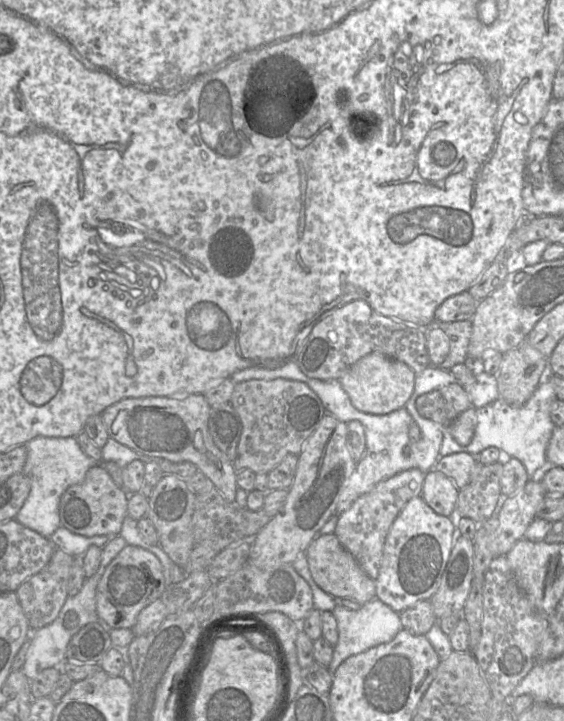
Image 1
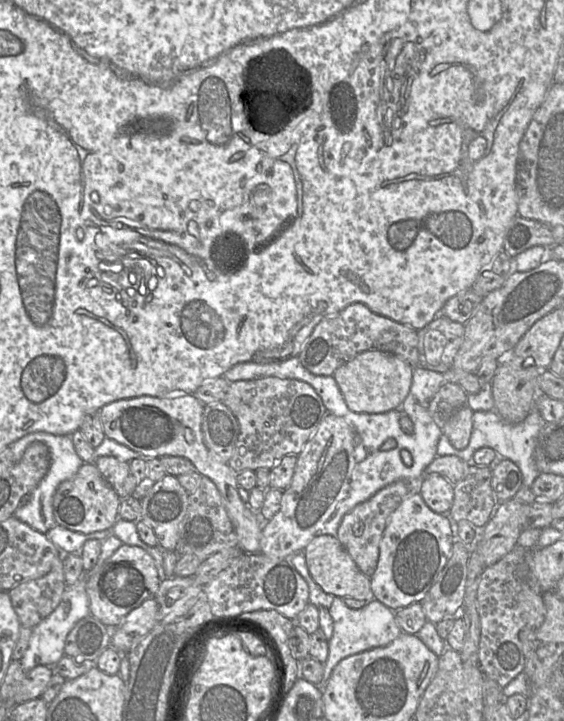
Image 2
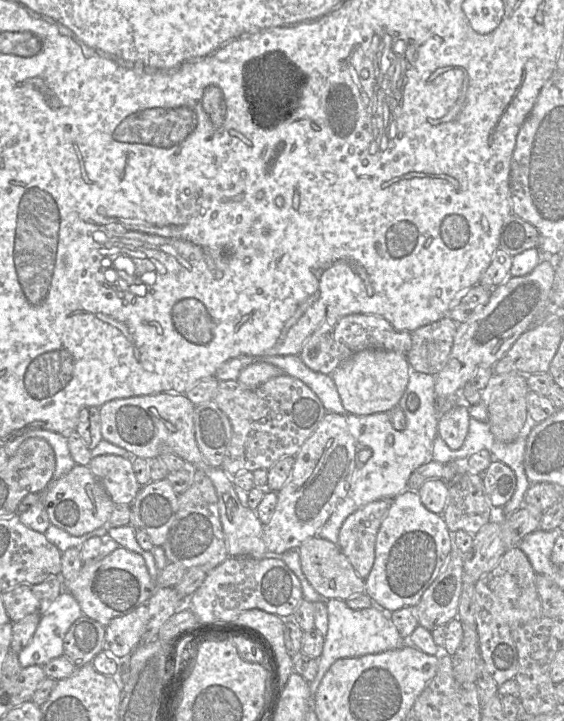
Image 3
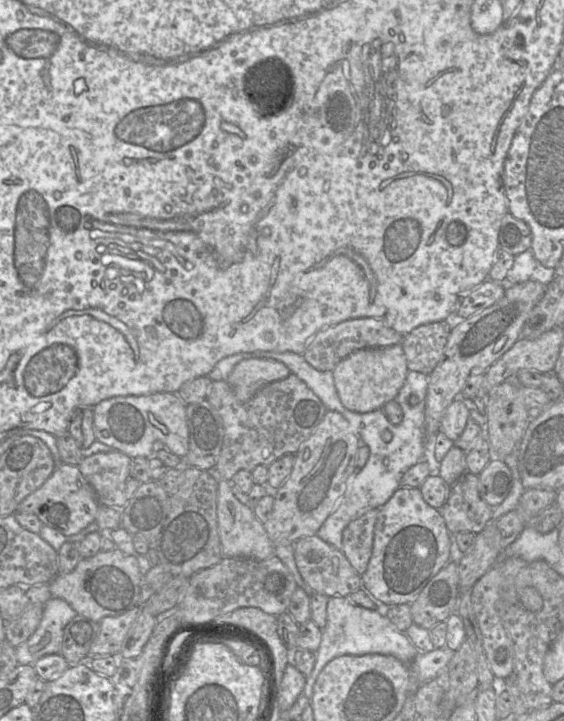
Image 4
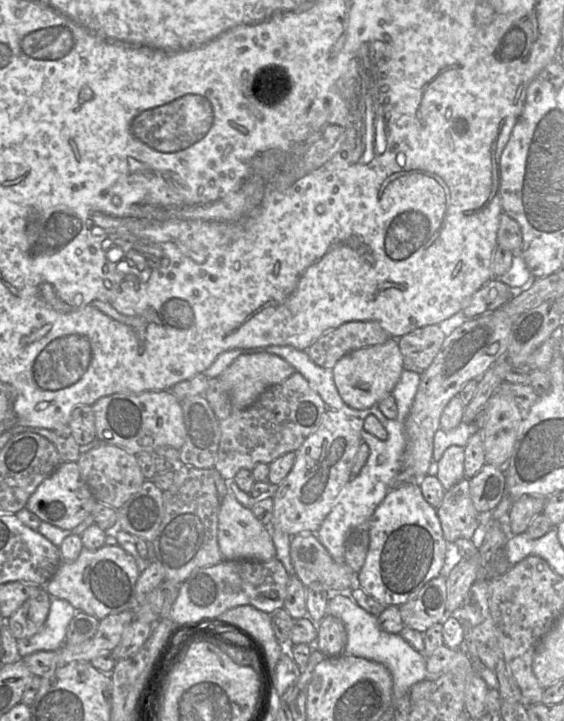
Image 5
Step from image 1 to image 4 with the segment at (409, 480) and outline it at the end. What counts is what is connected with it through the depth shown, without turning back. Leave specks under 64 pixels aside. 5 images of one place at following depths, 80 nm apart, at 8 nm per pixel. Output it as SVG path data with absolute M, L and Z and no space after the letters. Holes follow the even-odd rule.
M378 510L366 512L350 522L343 530L341 551L361 576L365 573L372 555Z

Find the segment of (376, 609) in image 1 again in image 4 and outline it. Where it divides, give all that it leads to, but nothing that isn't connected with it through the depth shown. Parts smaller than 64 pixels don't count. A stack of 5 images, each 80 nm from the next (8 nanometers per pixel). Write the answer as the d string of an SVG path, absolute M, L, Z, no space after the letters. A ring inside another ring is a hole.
M332 596L327 602L326 625L322 629L322 640L315 652L316 661L312 672L306 676L302 695L311 703L313 686L322 669L331 660L342 655L381 654L390 655L409 663L419 653L405 632L400 632L388 618L376 610L366 609L349 600L348 597Z

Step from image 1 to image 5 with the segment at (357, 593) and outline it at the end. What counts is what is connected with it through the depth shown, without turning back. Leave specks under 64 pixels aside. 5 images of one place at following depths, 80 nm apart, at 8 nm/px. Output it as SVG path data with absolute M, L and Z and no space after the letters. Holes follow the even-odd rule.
M315 533L292 536L290 557L295 574L305 587L320 583L328 592L348 592L357 586L357 573L345 562L336 562Z

